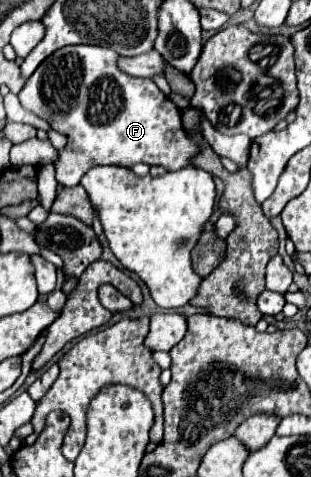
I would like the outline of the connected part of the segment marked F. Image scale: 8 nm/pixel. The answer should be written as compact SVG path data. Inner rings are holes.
M66 46L48 56L36 72L28 78L26 86L18 94L22 106L44 118L52 130L68 138L66 148L58 152L54 162L56 180L60 186L78 186L86 170L94 166L132 166L144 162L148 166L162 166L168 172L190 166L190 160L200 154L202 146L190 138L182 128L182 114L176 104L168 102L168 96L158 90L150 78L134 78L116 68L116 54L104 46Z

